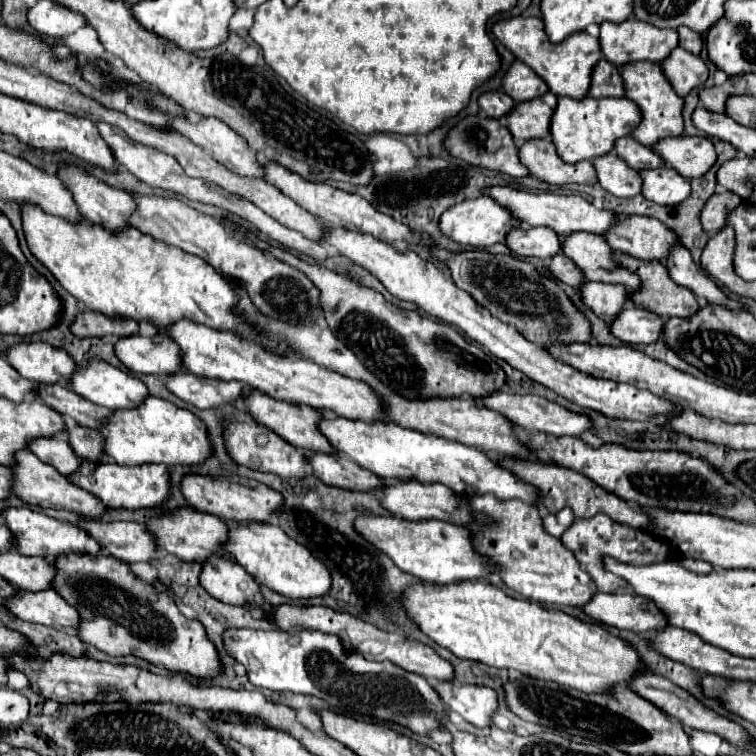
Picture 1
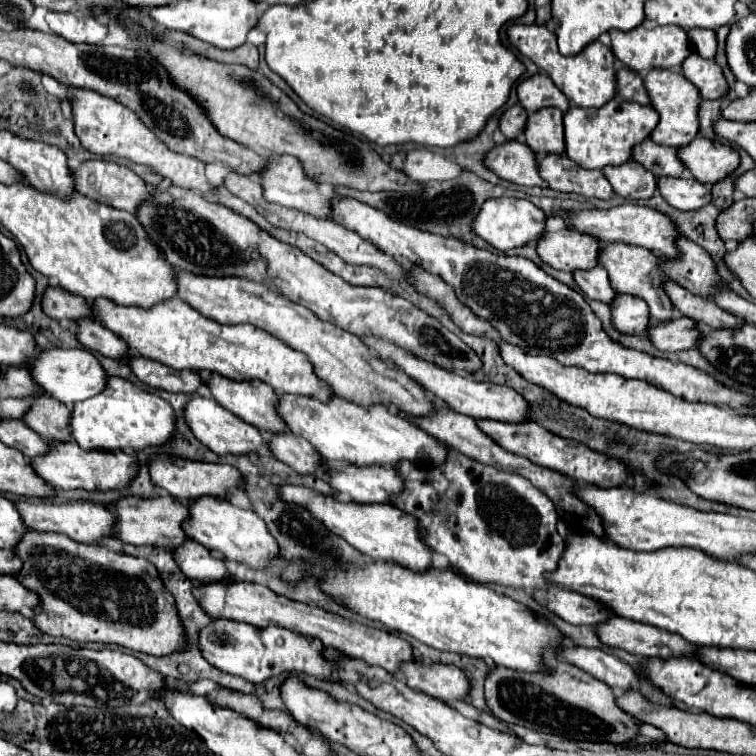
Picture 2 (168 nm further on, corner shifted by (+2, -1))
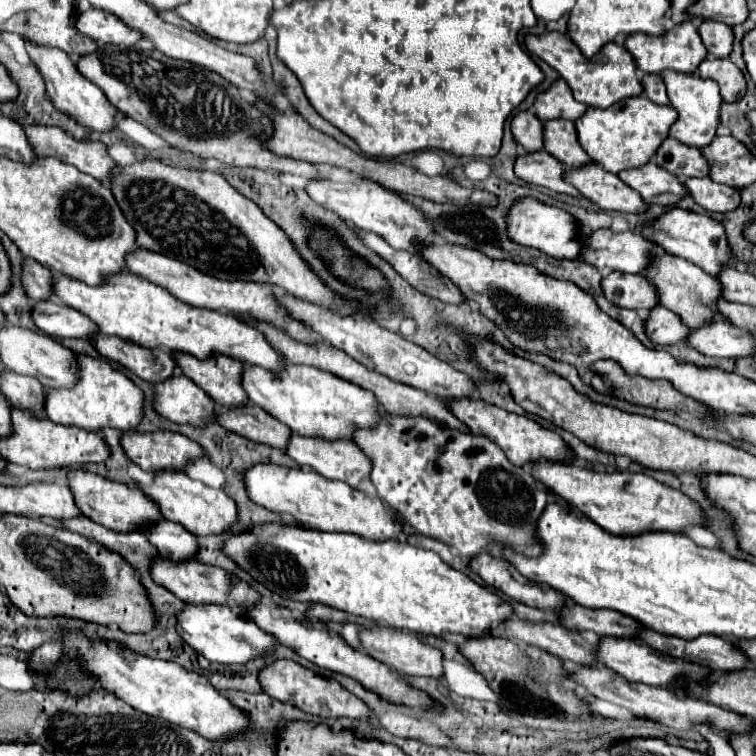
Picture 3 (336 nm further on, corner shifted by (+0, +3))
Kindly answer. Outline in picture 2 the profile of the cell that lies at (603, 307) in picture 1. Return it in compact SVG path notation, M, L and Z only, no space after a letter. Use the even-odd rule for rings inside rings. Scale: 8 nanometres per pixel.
M617 293L617 297L609 303L611 307L611 323L619 333L625 335L641 335L649 325L647 303L639 301L629 293Z

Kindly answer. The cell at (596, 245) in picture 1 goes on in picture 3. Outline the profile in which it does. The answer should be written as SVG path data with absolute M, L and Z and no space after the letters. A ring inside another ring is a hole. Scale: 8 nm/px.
M659 253L653 265L649 265L649 269L645 271L645 275L649 277L649 281L657 285L657 293L661 297L659 303L671 309L673 313L677 313L685 321L685 325L689 325L691 329L711 325L713 321L727 321L727 319L715 319L719 313L717 301L721 299L721 291L723 291L721 283L715 277L701 271L697 265L669 253Z

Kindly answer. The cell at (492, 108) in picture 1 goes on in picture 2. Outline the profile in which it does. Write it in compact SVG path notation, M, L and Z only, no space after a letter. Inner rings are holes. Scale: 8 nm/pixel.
M513 105L499 117L499 129L507 139L515 139L525 129L525 121L527 111L521 105Z

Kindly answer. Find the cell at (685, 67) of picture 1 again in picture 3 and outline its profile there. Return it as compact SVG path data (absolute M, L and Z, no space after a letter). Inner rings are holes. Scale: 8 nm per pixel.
M709 57L699 65L699 75L703 79L713 79L721 87L721 97L725 103L739 101L747 91L747 81L741 69L729 59Z

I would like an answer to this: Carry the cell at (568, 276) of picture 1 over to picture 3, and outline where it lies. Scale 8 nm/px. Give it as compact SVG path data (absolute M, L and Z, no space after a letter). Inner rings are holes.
M611 271L607 277L603 277L601 285L605 285L605 297L617 307L651 311L659 305L657 287L643 275Z

